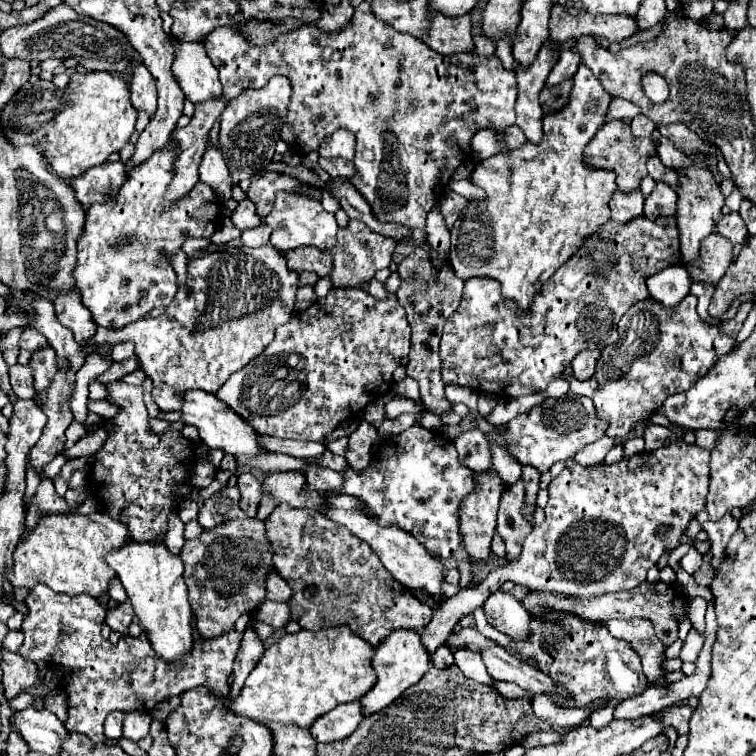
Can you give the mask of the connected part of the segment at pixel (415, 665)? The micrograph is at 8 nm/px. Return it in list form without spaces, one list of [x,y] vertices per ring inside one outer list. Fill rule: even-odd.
[[[394,630],[394,634],[388,634],[374,650],[374,658],[372,658],[372,666],[378,674],[378,682],[376,686],[360,700],[362,702],[362,712],[374,714],[382,708],[386,708],[390,702],[394,702],[408,686],[416,684],[432,666],[430,662],[430,654],[428,650],[424,650],[422,646],[422,638],[420,632],[414,630]]]

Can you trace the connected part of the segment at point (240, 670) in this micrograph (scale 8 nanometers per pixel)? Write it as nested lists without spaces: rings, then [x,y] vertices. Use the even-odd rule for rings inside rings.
[[[250,620],[250,624],[244,630],[244,638],[242,638],[238,656],[234,660],[234,684],[232,684],[232,688],[242,688],[244,686],[244,680],[248,678],[248,674],[254,670],[254,666],[258,664],[258,660],[264,654],[264,644],[258,638],[258,634],[254,632],[252,622],[254,620]]]

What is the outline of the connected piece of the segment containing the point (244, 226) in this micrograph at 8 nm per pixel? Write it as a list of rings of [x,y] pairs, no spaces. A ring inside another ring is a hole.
[[[248,198],[242,200],[242,202],[238,202],[236,212],[232,214],[232,222],[234,222],[234,226],[238,226],[240,230],[248,230],[248,228],[256,228],[256,226],[264,224],[262,218],[258,218],[258,214],[256,214],[254,202],[250,202]]]

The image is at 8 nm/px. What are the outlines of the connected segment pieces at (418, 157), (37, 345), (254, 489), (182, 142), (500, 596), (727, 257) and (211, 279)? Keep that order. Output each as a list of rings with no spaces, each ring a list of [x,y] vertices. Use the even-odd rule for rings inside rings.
[[[368,2],[356,6],[350,26],[338,32],[320,32],[316,26],[302,26],[290,34],[282,34],[270,46],[252,46],[242,34],[230,26],[212,30],[206,36],[206,50],[212,64],[220,72],[224,96],[230,100],[244,88],[262,88],[272,76],[282,74],[292,84],[292,100],[282,128],[282,140],[292,152],[304,156],[318,150],[320,142],[336,128],[348,128],[356,134],[356,176],[350,182],[368,200],[374,216],[380,222],[400,222],[410,226],[410,240],[398,242],[394,262],[400,264],[410,246],[426,238],[426,216],[440,204],[442,194],[456,170],[456,166],[470,156],[470,138],[480,128],[506,130],[514,124],[514,102],[518,86],[514,72],[506,72],[500,58],[478,56],[472,52],[442,56],[420,38],[400,34],[384,22],[376,20]]]
[[[24,328],[24,334],[20,338],[20,348],[26,348],[26,350],[34,352],[34,350],[40,350],[42,346],[50,346],[46,342],[46,338],[42,338],[42,334],[38,334],[38,330]]]
[[[244,472],[238,476],[238,486],[240,486],[240,506],[242,510],[250,516],[256,518],[258,512],[258,504],[262,500],[262,482],[256,480],[254,474]]]
[[[210,100],[196,104],[196,112],[184,130],[174,130],[172,138],[178,142],[180,152],[174,162],[174,180],[166,190],[166,202],[188,194],[198,182],[198,164],[206,150],[206,136],[214,126],[216,118],[222,114],[226,100]]]
[[[496,590],[484,602],[484,612],[488,622],[514,640],[524,640],[530,636],[530,614],[516,596],[504,590]]]
[[[710,234],[710,238],[702,242],[700,260],[694,262],[688,268],[688,272],[692,280],[716,284],[732,264],[732,258],[734,258],[734,244],[728,238],[722,238],[720,234]]]
[[[224,246],[188,262],[186,288],[178,290],[162,316],[132,322],[130,326],[124,326],[124,330],[102,330],[102,326],[98,326],[94,344],[116,346],[126,340],[134,342],[140,366],[152,378],[152,398],[160,412],[182,410],[182,394],[186,394],[186,390],[202,388],[216,394],[230,374],[242,370],[242,366],[264,352],[264,348],[274,340],[276,328],[292,318],[298,288],[298,274],[286,268],[286,258],[274,246]]]

